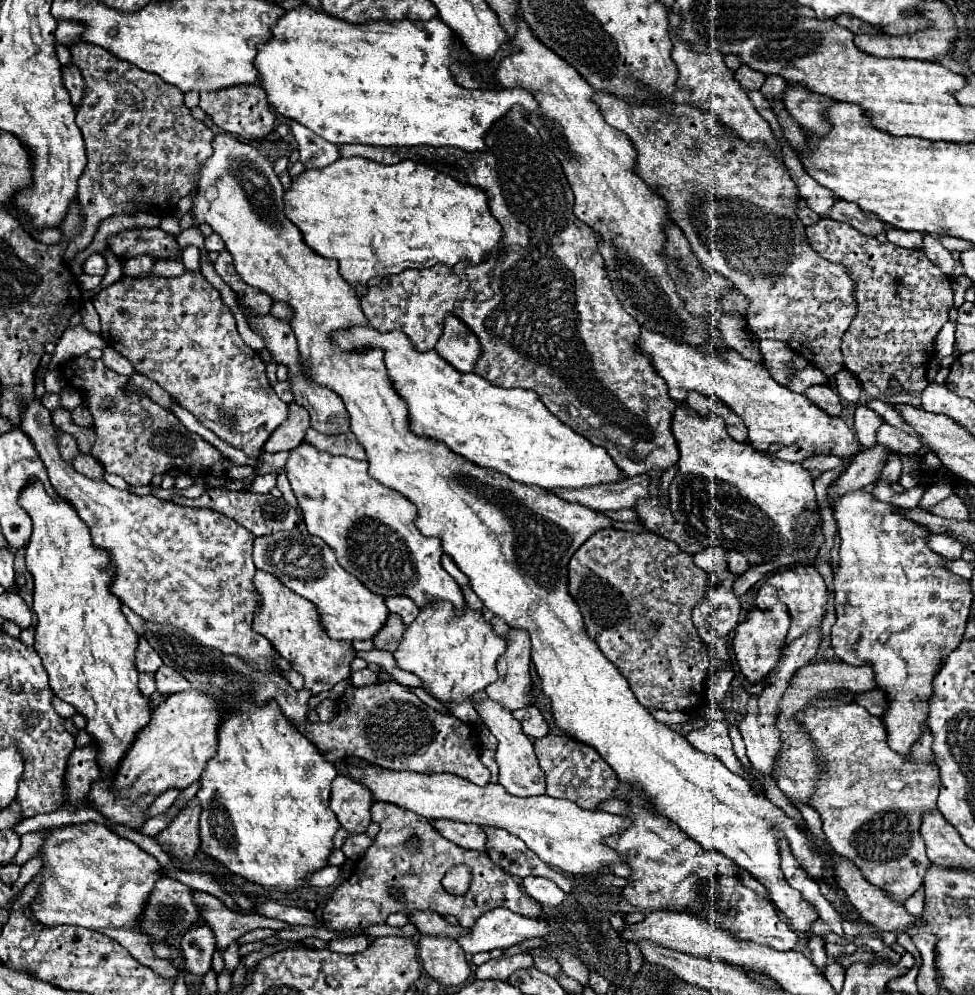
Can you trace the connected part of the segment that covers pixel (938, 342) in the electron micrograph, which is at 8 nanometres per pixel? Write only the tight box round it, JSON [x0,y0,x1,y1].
[935,321,955,357]

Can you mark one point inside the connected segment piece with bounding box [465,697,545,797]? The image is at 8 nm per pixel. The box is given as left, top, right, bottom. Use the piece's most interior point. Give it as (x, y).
(520, 774)

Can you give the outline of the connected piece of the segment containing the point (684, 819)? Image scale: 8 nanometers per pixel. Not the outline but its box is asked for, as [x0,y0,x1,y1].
[191,133,867,939]

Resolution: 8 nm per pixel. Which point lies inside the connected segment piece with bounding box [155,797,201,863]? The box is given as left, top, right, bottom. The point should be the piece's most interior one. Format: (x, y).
(181, 839)

